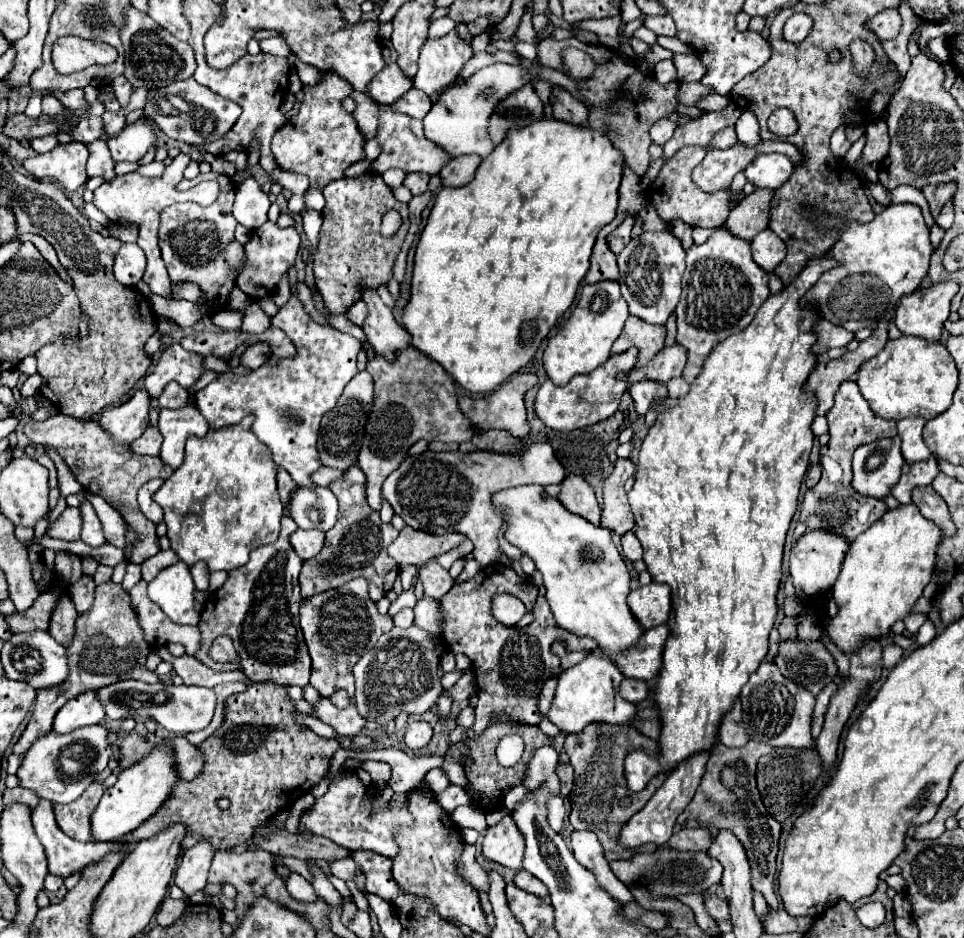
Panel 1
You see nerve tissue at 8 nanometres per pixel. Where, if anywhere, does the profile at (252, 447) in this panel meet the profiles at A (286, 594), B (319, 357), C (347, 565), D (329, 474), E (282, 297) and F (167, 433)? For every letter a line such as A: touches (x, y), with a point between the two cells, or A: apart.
A: touches (260, 545)
B: touches (253, 433)
C: apart
D: apart
E: apart
F: touches (185, 444)

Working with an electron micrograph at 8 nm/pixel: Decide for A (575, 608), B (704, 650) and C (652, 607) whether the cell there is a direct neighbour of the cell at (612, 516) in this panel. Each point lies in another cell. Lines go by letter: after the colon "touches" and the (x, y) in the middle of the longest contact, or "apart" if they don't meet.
A: touches (606, 528)
B: touches (630, 510)
C: apart

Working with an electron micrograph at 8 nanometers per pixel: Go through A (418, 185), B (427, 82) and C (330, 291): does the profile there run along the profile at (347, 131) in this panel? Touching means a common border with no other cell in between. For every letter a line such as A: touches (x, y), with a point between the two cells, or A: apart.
A: apart
B: apart
C: touches (332, 181)

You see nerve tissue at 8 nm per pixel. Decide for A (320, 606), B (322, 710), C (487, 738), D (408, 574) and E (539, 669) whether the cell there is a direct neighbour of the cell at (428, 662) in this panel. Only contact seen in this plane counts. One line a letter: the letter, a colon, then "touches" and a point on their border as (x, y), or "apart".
A: touches (363, 656)
B: touches (359, 712)
C: apart
D: apart
E: touches (475, 680)

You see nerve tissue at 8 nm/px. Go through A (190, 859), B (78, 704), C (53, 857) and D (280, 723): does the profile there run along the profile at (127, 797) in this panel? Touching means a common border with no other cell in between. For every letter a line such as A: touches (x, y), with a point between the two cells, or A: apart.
A: apart
B: apart
C: touches (105, 841)
D: touches (157, 808)

